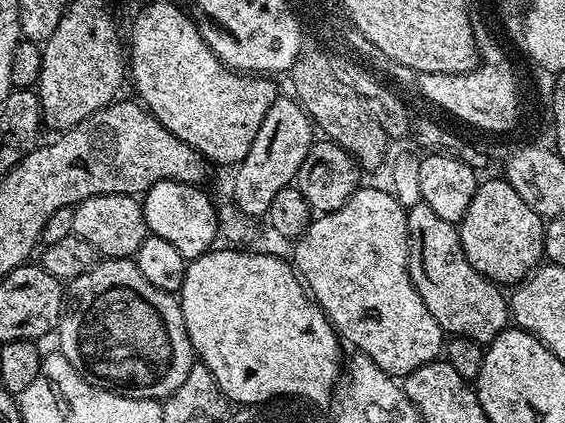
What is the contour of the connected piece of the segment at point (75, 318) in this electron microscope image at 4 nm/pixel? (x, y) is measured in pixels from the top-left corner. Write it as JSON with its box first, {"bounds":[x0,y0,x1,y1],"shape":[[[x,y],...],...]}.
{"bounds":[56,258,196,401],"shape":[[[103,258],[94,264],[91,271],[84,273],[80,277],[76,277],[69,284],[68,306],[65,308],[64,314],[56,328],[57,335],[58,343],[62,346],[59,347],[60,354],[82,374],[83,379],[87,379],[95,387],[102,387],[105,391],[115,391],[117,395],[126,395],[130,399],[156,399],[159,401],[165,399],[167,395],[170,395],[176,389],[180,389],[181,383],[184,382],[184,377],[188,377],[188,369],[196,362],[194,346],[190,344],[190,338],[184,325],[181,302],[171,292],[164,289],[156,289],[156,285],[152,285],[146,280],[144,273],[140,273],[137,262],[133,258]]]}

